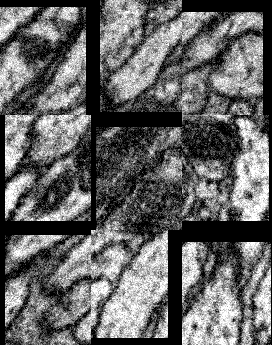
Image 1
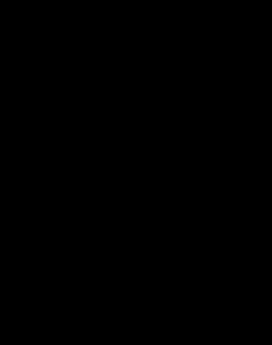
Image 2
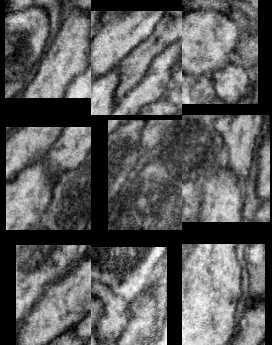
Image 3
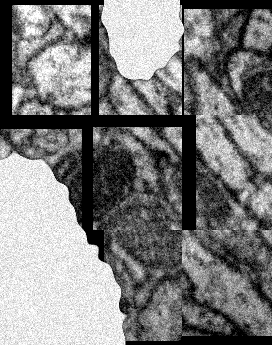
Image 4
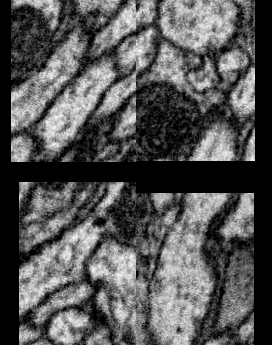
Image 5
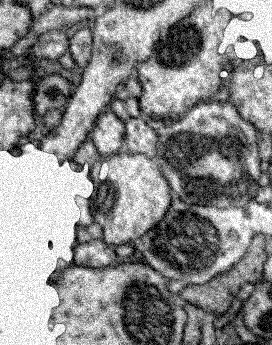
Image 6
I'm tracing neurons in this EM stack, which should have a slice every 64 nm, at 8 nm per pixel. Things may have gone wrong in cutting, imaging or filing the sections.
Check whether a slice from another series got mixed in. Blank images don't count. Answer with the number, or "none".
6

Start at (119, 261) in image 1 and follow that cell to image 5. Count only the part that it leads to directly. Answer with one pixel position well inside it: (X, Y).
(73, 295)

